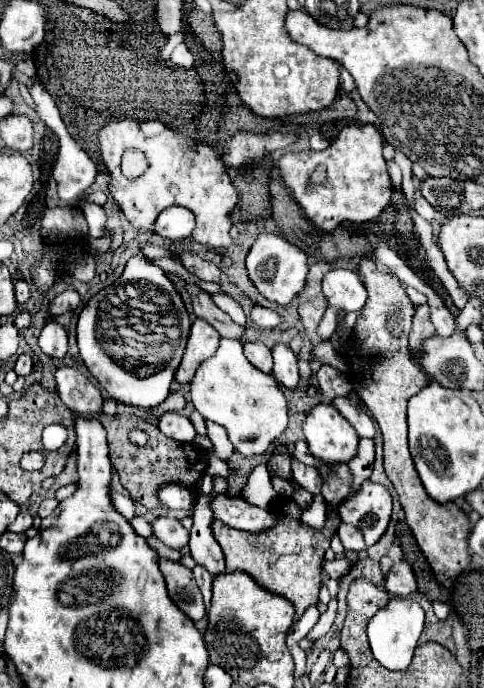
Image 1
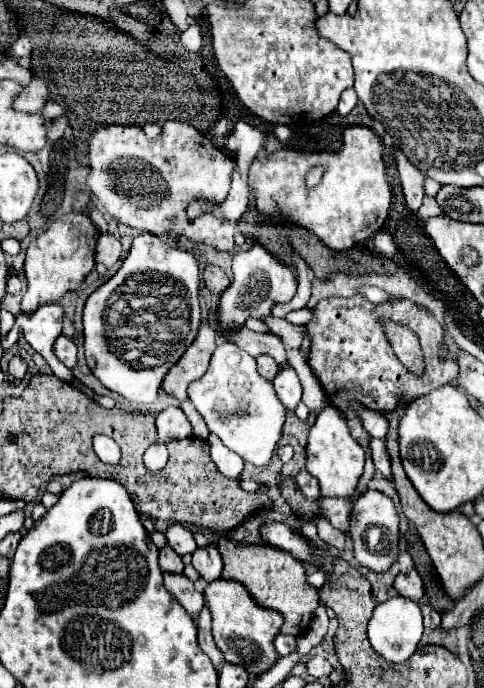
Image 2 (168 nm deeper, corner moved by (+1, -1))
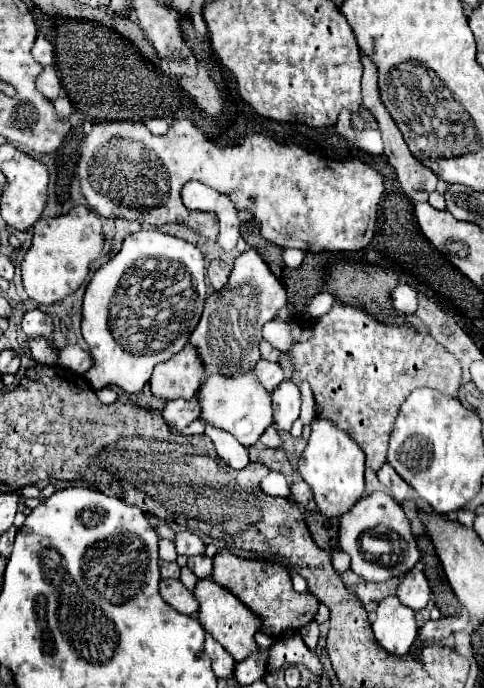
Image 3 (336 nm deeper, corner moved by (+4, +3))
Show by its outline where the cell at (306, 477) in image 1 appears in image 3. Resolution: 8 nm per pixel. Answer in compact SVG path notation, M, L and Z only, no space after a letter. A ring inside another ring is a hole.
M296 479L296 481L292 483L290 491L292 491L292 495L294 495L294 501L296 501L300 507L304 507L304 509L308 509L308 511L316 511L316 501L314 501L314 497L312 497L312 489L308 487L308 483L304 483L304 479Z

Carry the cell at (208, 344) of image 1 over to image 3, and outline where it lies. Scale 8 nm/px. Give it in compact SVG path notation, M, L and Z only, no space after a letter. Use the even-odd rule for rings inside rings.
M186 345L180 353L154 367L150 387L156 397L166 401L192 399L204 379L206 371L198 355L198 349Z

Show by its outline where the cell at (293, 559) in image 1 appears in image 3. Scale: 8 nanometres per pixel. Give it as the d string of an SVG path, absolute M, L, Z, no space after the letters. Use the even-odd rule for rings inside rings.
M218 551L214 555L214 571L212 579L232 591L250 611L254 611L262 619L262 631L268 635L280 637L286 631L296 631L310 623L320 607L318 599L310 593L298 593L292 589L292 579L288 567L278 561L266 559L242 559L228 551Z

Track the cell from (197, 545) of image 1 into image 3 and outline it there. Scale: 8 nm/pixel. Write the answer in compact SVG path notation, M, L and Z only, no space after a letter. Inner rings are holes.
M196 555L188 557L188 567L196 573L198 579L206 579L212 575L212 559L206 555Z

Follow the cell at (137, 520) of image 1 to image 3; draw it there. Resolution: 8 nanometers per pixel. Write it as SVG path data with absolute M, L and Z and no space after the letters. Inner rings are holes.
M160 539L160 559L164 561L176 561L176 549L174 549L174 543L172 541L166 541L166 539Z

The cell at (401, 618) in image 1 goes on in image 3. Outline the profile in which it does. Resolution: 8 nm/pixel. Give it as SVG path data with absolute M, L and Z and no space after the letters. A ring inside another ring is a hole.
M386 597L378 603L372 631L388 653L406 655L418 633L414 611L402 605L398 597Z

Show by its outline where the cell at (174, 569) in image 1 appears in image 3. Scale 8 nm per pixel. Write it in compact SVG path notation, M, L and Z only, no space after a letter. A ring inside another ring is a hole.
M162 579L160 581L162 599L174 607L178 613L194 615L198 611L198 601L192 591L188 591L180 579Z

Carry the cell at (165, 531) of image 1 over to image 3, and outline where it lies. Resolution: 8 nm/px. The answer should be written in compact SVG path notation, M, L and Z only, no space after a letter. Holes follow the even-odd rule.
M190 531L176 533L174 543L176 543L176 551L178 551L180 555L188 555L188 557L190 557L190 555L200 555L200 553L204 553L204 541L202 541L198 535L190 533Z

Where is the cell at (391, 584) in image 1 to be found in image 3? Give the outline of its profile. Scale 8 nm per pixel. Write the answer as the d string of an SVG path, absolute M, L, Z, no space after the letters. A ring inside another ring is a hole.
M420 565L410 569L402 577L396 595L402 601L402 605L408 605L414 611L420 611L426 607L426 603L430 599L430 587L428 587L428 581L426 581Z

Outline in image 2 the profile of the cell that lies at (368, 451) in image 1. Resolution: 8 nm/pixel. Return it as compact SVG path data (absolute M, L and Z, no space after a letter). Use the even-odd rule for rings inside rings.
M329 297L315 305L315 319L307 325L309 337L311 337L311 349L309 349L309 367L313 375L319 379L327 401L333 407L339 407L343 417L347 419L351 435L357 439L357 443L365 449L367 461L365 471L361 475L361 481L357 485L355 495L351 501L359 497L361 491L367 489L367 483L371 481L375 473L375 465L371 461L371 449L369 441L371 435L363 429L361 417L349 409L351 401L357 401L361 407L401 407L413 403L417 397L427 395L429 391L441 387L441 385L455 385L459 367L457 361L447 355L439 357L439 347L443 343L443 327L441 323L423 307L417 307L411 301L397 299L395 303L383 303L375 305L363 297ZM381 319L389 319L393 323L407 325L419 341L425 355L425 371L423 375L411 375L401 361L393 355L393 349L389 345L389 339L385 335L385 329L381 325Z

